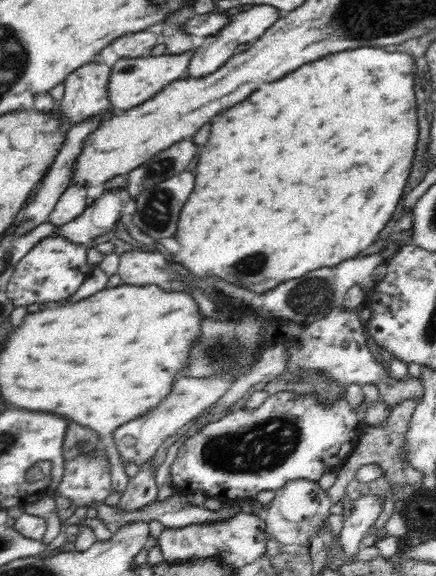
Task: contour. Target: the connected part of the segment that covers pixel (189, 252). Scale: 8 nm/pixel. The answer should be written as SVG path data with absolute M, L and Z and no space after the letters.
M357 48L357 50L339 52L339 54L329 54L285 76L285 78L295 78L295 80L275 82L275 86L279 86L279 92L287 92L289 98L285 102L279 102L277 110L271 116L253 118L251 102L247 102L247 98L237 102L237 106L231 106L223 110L221 114L216 114L213 122L209 122L209 140L198 152L199 160L194 171L195 188L178 214L173 240L179 245L179 250L173 254L166 253L169 263L183 267L195 279L209 282L217 278L231 286L241 286L257 295L265 295L265 292L273 290L281 283L295 281L313 273L313 270L334 268L345 260L356 258L360 252L376 242L377 234L395 212L397 200L407 182L411 162L413 162L413 152L415 152L415 142L417 142L417 124L415 124L417 108L415 108L415 96L413 96L415 65L413 62L411 56L406 53L383 52L377 48Z

